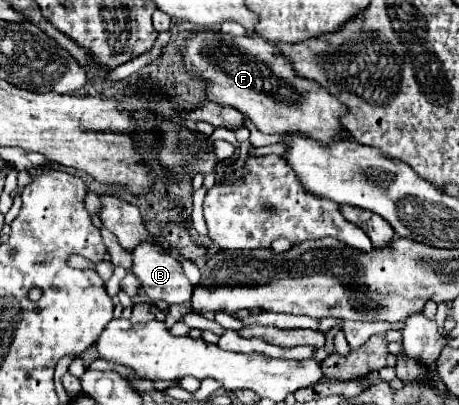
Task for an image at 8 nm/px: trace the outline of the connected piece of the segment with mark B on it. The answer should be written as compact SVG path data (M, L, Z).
M142 241L140 245L136 245L132 249L132 273L138 277L140 287L146 291L146 295L152 301L166 301L166 303L184 303L190 301L192 297L192 283L188 281L188 277L182 271L182 265L176 261L174 255L170 255L160 243L156 241Z

